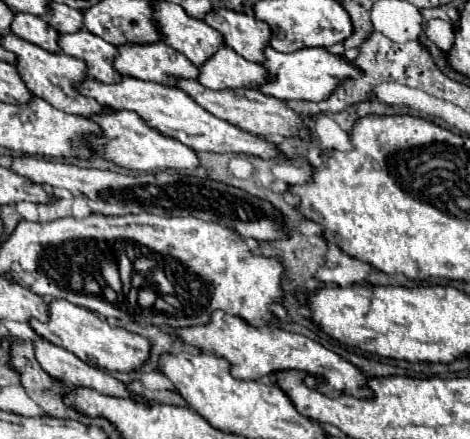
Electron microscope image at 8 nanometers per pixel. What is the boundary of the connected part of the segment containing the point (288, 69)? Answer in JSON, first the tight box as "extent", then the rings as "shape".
{"extent":[260,47,362,101],"shape":[[[268,47],[264,51],[266,55],[266,63],[264,67],[270,73],[270,85],[264,85],[260,91],[272,97],[278,97],[282,101],[288,99],[306,99],[306,101],[324,101],[328,99],[334,89],[346,81],[346,79],[358,79],[362,75],[362,71],[352,65],[348,59],[344,59],[342,55],[330,53],[324,47],[310,47],[310,49],[300,49],[294,53],[280,53],[272,47]]]}

